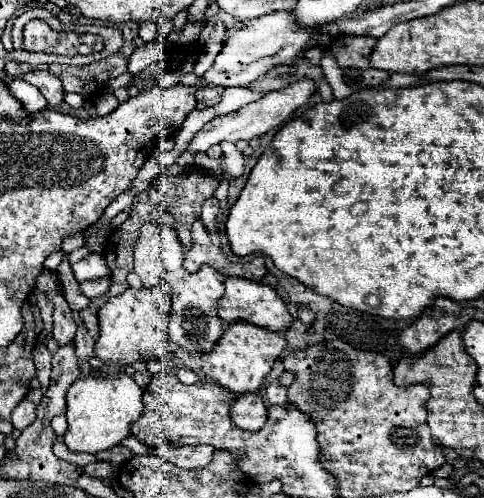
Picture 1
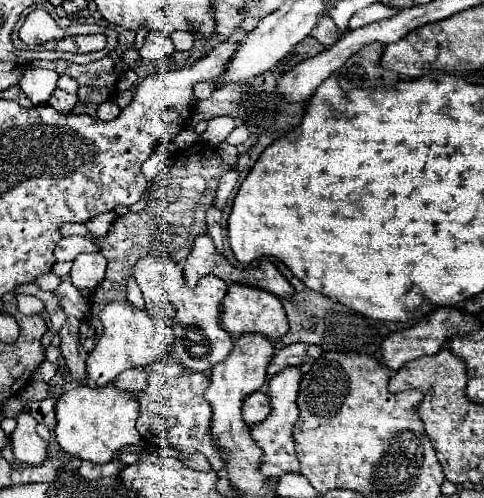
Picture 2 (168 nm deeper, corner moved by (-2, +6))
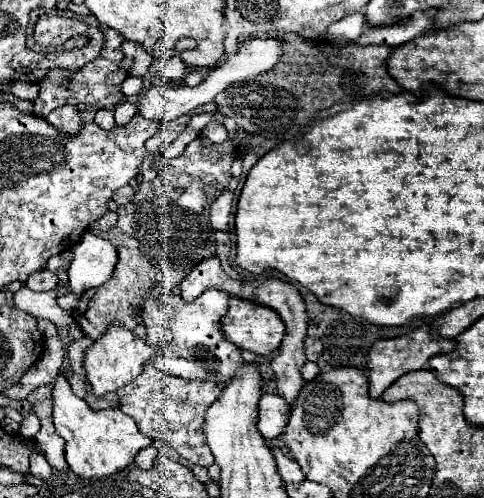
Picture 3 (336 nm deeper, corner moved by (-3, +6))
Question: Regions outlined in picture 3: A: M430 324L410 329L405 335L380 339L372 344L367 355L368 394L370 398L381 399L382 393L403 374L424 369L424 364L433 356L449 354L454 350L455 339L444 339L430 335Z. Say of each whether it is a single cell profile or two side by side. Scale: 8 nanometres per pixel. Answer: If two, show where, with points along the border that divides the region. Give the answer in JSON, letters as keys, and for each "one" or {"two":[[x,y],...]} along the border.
{"A":"one"}

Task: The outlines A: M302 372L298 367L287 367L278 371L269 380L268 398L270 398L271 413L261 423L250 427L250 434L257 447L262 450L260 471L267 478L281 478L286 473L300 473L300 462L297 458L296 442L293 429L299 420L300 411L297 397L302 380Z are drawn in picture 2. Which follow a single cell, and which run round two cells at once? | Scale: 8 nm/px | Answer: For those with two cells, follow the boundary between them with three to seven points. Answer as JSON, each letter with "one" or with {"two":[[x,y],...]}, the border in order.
{"A":"one"}

